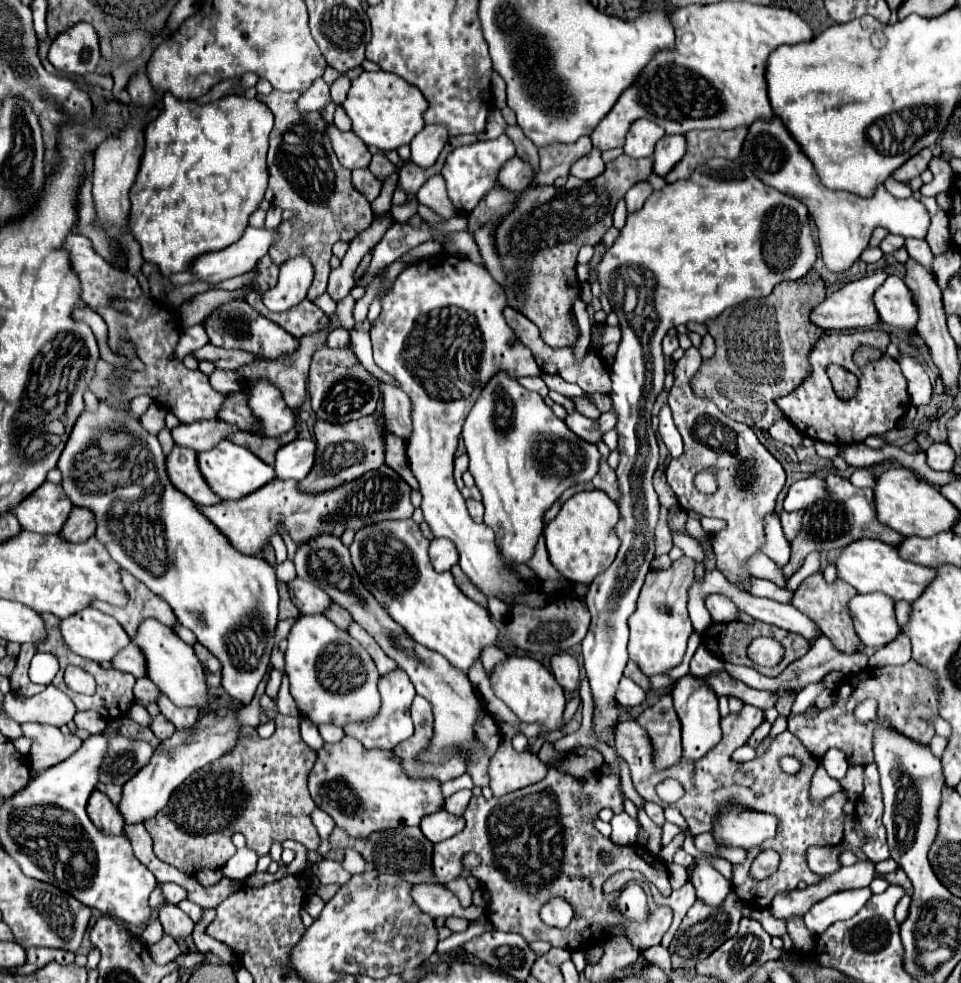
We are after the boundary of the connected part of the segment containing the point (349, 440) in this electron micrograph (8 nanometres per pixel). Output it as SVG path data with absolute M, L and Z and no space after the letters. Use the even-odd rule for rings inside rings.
M370 414L366 418L360 418L358 422L348 422L342 426L332 426L330 422L316 420L314 424L314 436L316 436L316 462L310 470L310 474L298 482L300 490L306 494L320 494L334 490L342 484L348 484L362 474L380 468L382 462L382 438L378 438L378 426L382 426L382 420L378 422L376 414ZM352 444L352 450L346 450L346 446ZM358 448L362 450L362 458L358 458Z

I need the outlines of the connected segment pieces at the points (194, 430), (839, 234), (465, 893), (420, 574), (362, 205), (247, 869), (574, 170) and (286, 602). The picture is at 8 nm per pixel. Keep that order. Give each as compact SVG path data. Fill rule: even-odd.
M206 420L206 422L176 426L172 430L172 438L180 446L188 446L194 452L202 452L216 446L230 432L236 432L236 428L222 420Z
M778 118L758 120L750 126L742 150L742 162L748 166L752 164L754 174L758 174L758 178L762 178L762 182L766 182L768 186L792 198L800 198L806 204L820 230L820 250L824 264L834 274L848 270L860 258L860 254L868 248L868 240L874 228L878 226L886 228L890 234L898 234L904 238L926 238L930 214L920 200L898 200L882 184L876 186L874 194L868 198L850 192L826 190L818 182L818 176L814 174L810 160L802 154L802 150L798 150L798 144L794 142L794 138L790 138L788 130L782 126Z
M462 878L462 880L452 882L450 890L452 890L452 892L458 896L458 900L460 900L460 904L462 904L464 908L472 906L472 888L466 884L466 880L464 880L464 878Z
M382 520L370 526L364 526L356 532L354 542L350 544L352 564L362 578L362 584L376 596L376 600L384 606L384 610L422 646L442 654L448 658L452 666L468 672L472 662L480 658L480 652L488 644L498 644L498 630L490 620L490 614L480 604L474 604L466 598L450 572L436 572L428 558L430 542L422 536L418 524L414 520Z
M272 90L268 96L258 94L274 114L274 130L270 134L270 150L268 150L268 170L270 170L270 186L272 204L280 208L294 208L298 212L290 222L282 222L278 230L278 240L270 248L270 258L281 266L294 254L306 252L314 264L316 276L308 290L308 300L316 300L326 292L328 274L330 274L330 254L332 246L338 240L354 240L360 232L364 232L372 224L372 208L370 202L352 186L350 170L346 170L334 150L332 142L326 134L328 122L320 116L320 112L302 114L298 110L300 92L282 92Z
M246 846L238 848L236 854L224 864L222 872L226 878L232 880L246 880L250 874L254 874L256 870L256 862L258 862L258 854Z
M592 150L590 154L582 156L580 160L576 160L570 168L570 174L576 176L576 178L582 178L582 180L592 180L594 176L602 174L604 170L604 162L600 158L600 150Z
M278 582L278 592L280 592L280 616L278 620L286 620L286 618L298 618L300 612L298 608L290 602L290 596L288 596L288 588L284 582Z

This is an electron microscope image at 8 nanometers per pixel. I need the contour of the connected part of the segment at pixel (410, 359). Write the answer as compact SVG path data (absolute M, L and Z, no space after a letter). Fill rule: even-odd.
M442 254L430 260L428 268L404 268L396 278L394 286L382 296L382 314L372 322L370 338L374 346L374 362L386 374L390 374L400 388L408 394L412 402L412 432L406 440L406 456L412 474L416 476L422 492L422 512L434 536L444 536L452 540L460 554L460 566L464 574L480 586L484 594L496 598L524 592L524 584L510 572L510 564L498 554L494 544L494 532L486 524L476 524L466 510L464 498L454 482L454 452L458 448L458 438L462 422L474 406L480 390L486 382L500 370L506 370L514 378L538 376L542 370L534 362L530 348L524 346L514 330L506 326L502 310L506 304L504 290L490 278L484 266L474 264L468 258L456 258ZM416 362L422 370L416 370Z

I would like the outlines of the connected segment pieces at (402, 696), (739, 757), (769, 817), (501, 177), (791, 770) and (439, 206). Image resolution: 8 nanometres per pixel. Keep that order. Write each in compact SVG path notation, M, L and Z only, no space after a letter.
M392 670L384 676L380 676L378 680L378 690L382 696L382 706L378 710L378 714L372 720L366 722L350 722L344 726L344 732L356 740L360 740L364 744L364 748L382 748L382 750L392 750L398 742L406 740L412 736L414 726L410 720L410 704L416 696L414 684L410 682L410 678L400 670Z
M742 746L738 748L732 755L732 759L735 762L746 762L746 760L754 760L756 758L756 750L752 746Z
M722 804L714 818L712 836L724 848L760 848L778 830L774 814L756 812L738 804Z
M516 156L506 162L498 172L498 184L514 194L524 192L532 184L532 170L526 166L526 162L518 160Z
M782 756L782 758L778 760L778 764L780 764L780 768L782 768L786 774L796 774L796 772L800 772L800 768L802 768L800 760L794 758L794 756Z
M438 174L434 178L430 178L416 194L418 202L428 206L428 208L434 208L436 214L440 214L442 218L452 218L456 214L456 208L452 206L452 202L448 200L446 196L446 186L444 186L444 178Z

